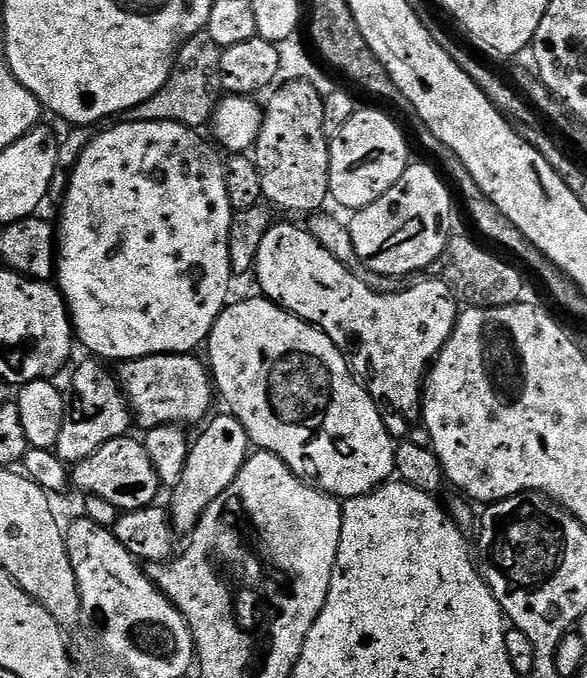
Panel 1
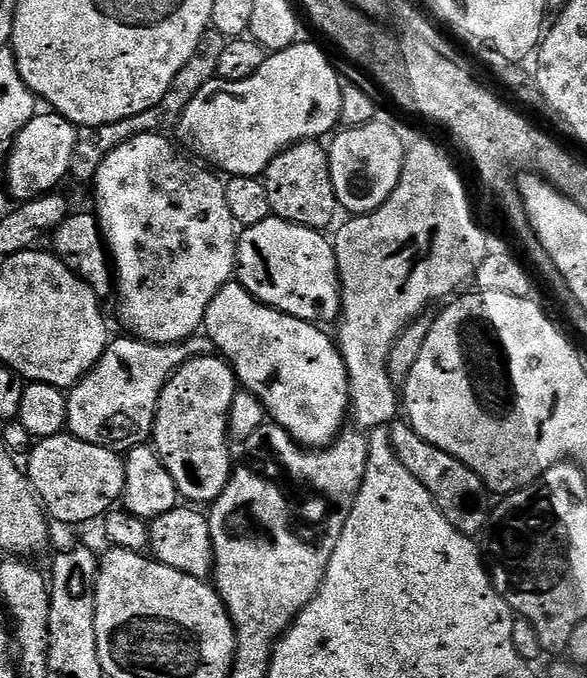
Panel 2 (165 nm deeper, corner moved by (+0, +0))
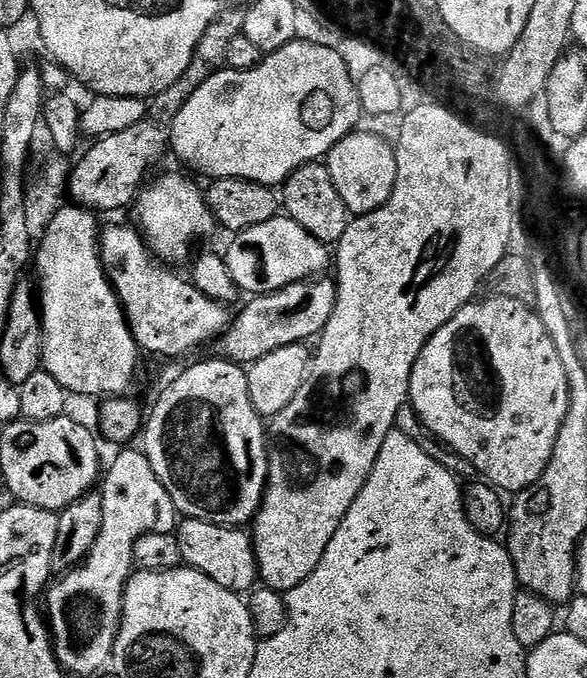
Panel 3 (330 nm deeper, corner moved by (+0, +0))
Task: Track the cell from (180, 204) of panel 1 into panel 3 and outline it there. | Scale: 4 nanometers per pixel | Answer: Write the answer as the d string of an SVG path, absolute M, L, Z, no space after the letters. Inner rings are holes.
M172 172L169 176L160 176L141 191L134 213L140 219L139 231L148 243L157 260L168 266L178 266L183 260L191 261L192 247L204 240L212 231L217 231L216 219L208 209L208 197L192 180Z

